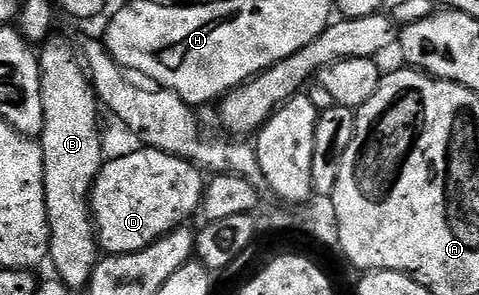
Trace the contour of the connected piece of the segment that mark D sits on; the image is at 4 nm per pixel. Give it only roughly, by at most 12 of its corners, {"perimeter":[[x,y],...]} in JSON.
{"perimeter":[[136,147],[90,198],[101,250],[148,249],[201,212],[205,174]]}

